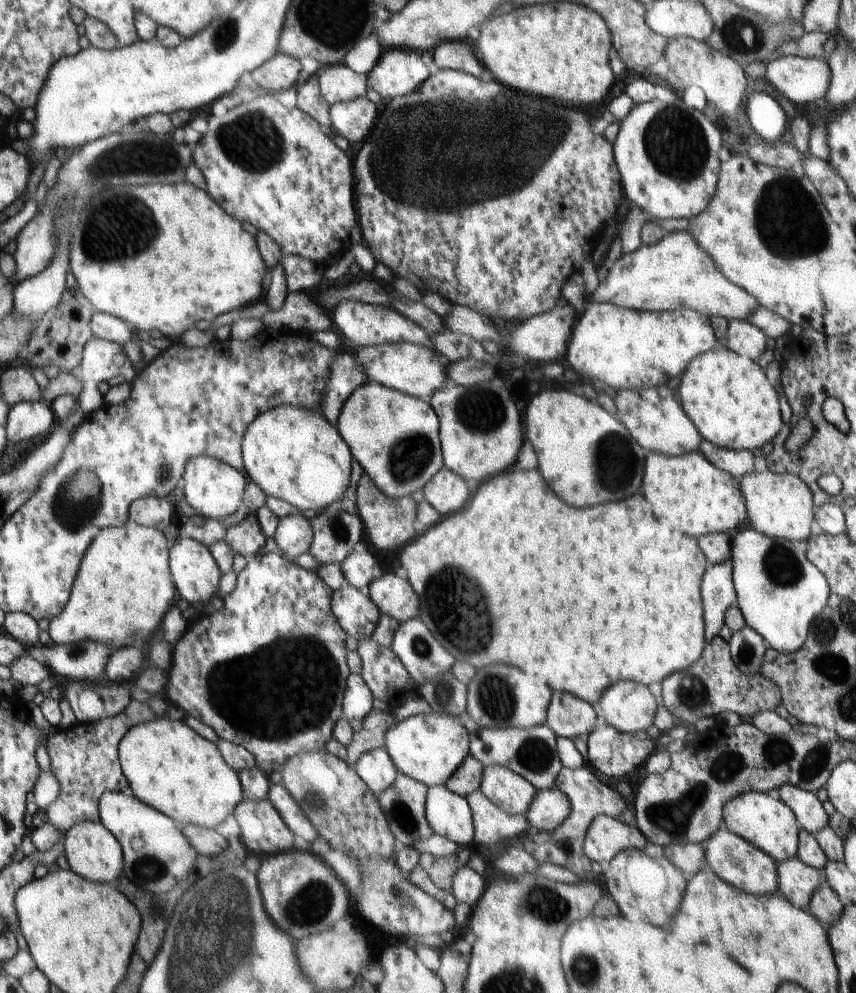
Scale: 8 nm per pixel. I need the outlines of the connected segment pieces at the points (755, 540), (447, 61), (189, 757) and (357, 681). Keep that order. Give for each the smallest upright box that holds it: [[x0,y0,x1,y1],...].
[[732,525,829,654],[432,42,484,78],[121,715,244,828],[344,672,373,721]]

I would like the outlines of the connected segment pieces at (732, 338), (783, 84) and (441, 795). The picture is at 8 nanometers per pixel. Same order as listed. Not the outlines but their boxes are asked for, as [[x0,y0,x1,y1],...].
[[726,320,767,362],[766,55,830,104],[425,785,476,848]]

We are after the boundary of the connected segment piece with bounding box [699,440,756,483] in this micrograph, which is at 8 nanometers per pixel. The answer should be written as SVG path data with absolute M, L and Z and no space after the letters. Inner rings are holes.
M703 440L699 451L703 456L720 470L728 472L738 483L746 474L756 472L754 466L755 456L752 451L732 451L716 444L711 444L708 440Z

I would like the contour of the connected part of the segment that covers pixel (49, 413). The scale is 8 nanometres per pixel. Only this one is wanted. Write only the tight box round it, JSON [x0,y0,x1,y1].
[6,400,54,442]

